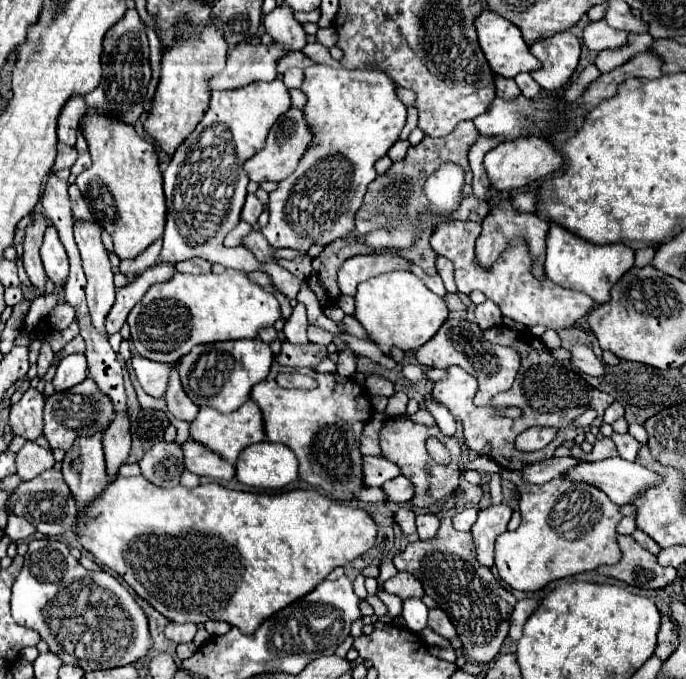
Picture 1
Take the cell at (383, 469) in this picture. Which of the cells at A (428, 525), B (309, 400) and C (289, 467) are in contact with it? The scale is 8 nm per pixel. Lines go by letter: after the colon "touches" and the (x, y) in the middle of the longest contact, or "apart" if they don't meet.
A: apart
B: touches (363, 472)
C: apart

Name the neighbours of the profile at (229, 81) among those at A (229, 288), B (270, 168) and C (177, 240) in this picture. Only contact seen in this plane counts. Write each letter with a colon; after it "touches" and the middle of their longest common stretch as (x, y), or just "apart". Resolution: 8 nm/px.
A: apart
B: apart
C: touches (244, 85)

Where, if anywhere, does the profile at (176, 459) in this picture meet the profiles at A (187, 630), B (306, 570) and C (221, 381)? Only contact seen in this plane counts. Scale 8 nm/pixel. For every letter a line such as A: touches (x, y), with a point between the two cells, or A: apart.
A: apart
B: touches (157, 485)
C: apart

